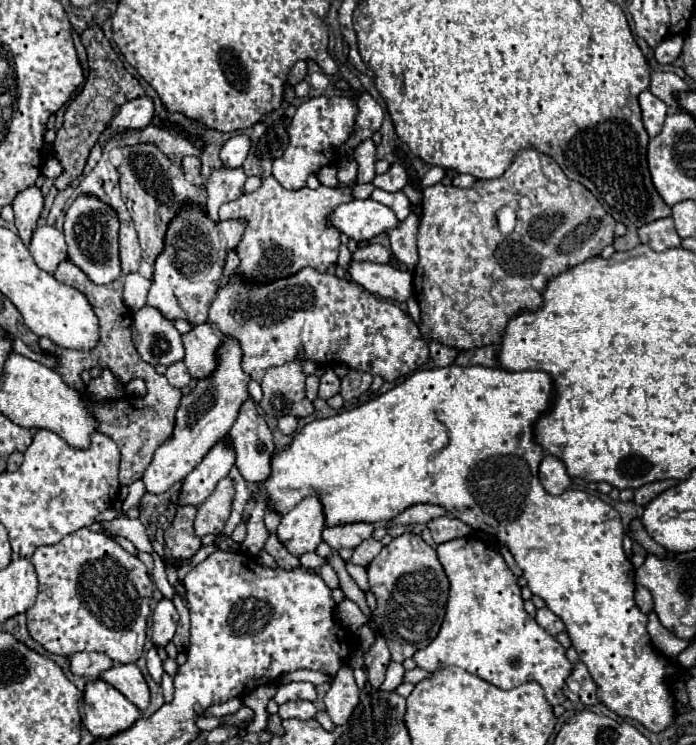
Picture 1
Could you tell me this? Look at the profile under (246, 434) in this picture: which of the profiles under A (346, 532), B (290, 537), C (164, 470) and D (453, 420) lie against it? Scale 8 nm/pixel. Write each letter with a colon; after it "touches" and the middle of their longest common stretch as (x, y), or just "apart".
A: apart
B: apart
C: touches (237, 416)
D: touches (271, 470)

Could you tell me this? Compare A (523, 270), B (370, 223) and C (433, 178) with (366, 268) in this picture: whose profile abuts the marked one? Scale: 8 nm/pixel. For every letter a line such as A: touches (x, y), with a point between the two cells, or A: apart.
A: touches (413, 284)
B: apart
C: apart

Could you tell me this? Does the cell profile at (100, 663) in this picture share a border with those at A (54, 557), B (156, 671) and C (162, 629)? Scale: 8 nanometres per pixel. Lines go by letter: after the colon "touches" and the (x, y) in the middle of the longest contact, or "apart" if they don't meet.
A: touches (93, 651)
B: apart
C: apart

